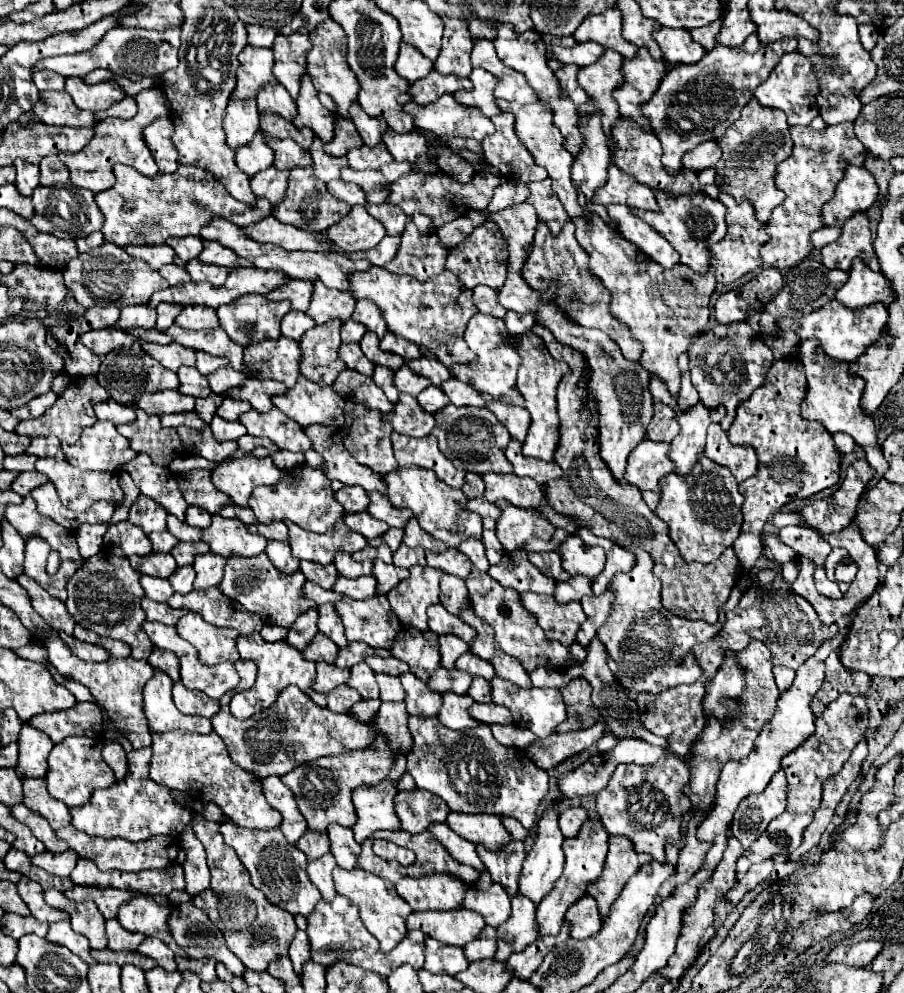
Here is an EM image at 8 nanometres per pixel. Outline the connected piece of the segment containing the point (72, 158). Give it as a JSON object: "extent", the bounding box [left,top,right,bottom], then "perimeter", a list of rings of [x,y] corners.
{"extent":[60,89,168,193],"perimeter":[[[156,89],[156,91],[140,91],[136,95],[136,101],[138,101],[138,113],[132,119],[124,121],[124,119],[110,119],[108,117],[108,119],[96,123],[96,135],[80,153],[60,155],[60,159],[64,159],[64,163],[68,165],[70,181],[76,187],[86,187],[94,193],[110,189],[112,181],[114,181],[114,165],[116,163],[130,165],[146,177],[152,177],[158,173],[158,167],[156,167],[148,147],[144,145],[144,139],[140,139],[140,131],[148,123],[152,123],[152,119],[156,119],[156,115],[168,115],[168,99],[164,99],[164,91]]]}

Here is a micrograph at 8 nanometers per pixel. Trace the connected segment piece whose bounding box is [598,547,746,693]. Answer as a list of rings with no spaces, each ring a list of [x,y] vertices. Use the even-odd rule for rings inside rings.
[[[628,547],[628,549],[636,555],[636,563],[630,571],[618,573],[610,581],[608,589],[616,595],[616,599],[612,601],[612,611],[606,623],[598,629],[598,637],[602,639],[610,657],[618,665],[620,685],[634,693],[640,691],[656,693],[682,683],[694,683],[700,677],[700,667],[696,667],[696,659],[692,659],[692,647],[700,641],[712,639],[716,631],[720,631],[720,627],[724,625],[726,611],[740,601],[742,589],[746,587],[746,579],[742,579],[734,587],[716,625],[708,625],[704,621],[688,621],[664,611],[660,603],[660,579],[652,573],[654,567],[652,557],[642,547]],[[620,641],[632,641],[632,643],[630,647],[620,647]],[[678,659],[684,659],[684,663],[678,663]]]

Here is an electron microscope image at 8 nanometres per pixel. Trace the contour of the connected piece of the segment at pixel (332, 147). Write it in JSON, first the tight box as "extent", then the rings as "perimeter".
{"extent":[324,117,364,157],"perimeter":[[[344,117],[334,119],[334,139],[324,145],[324,151],[332,157],[344,157],[348,149],[362,147],[364,141],[360,139],[358,131],[354,129],[354,123]]]}

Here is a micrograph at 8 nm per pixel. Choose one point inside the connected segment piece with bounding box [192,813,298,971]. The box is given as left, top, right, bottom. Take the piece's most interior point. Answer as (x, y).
(256, 931)

